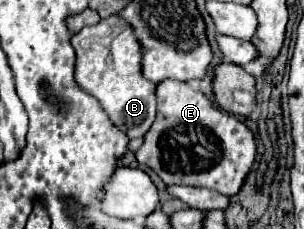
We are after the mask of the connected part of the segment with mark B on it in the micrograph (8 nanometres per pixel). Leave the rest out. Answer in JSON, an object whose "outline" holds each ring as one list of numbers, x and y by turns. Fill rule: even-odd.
{"outline":[[117,17,101,19,101,23,97,23,93,27,83,27,79,33,73,33,71,45,73,45,75,55,77,55,77,59,75,59,75,83,79,85,79,89,83,89,91,97,95,97,101,103,103,111,109,115,111,123,117,129,121,129,129,139,143,137,155,119,155,95,153,95,155,83,149,83,141,75,141,63,139,63,141,51,139,51,139,43,137,43,131,27,129,27,129,23,125,23]]}

